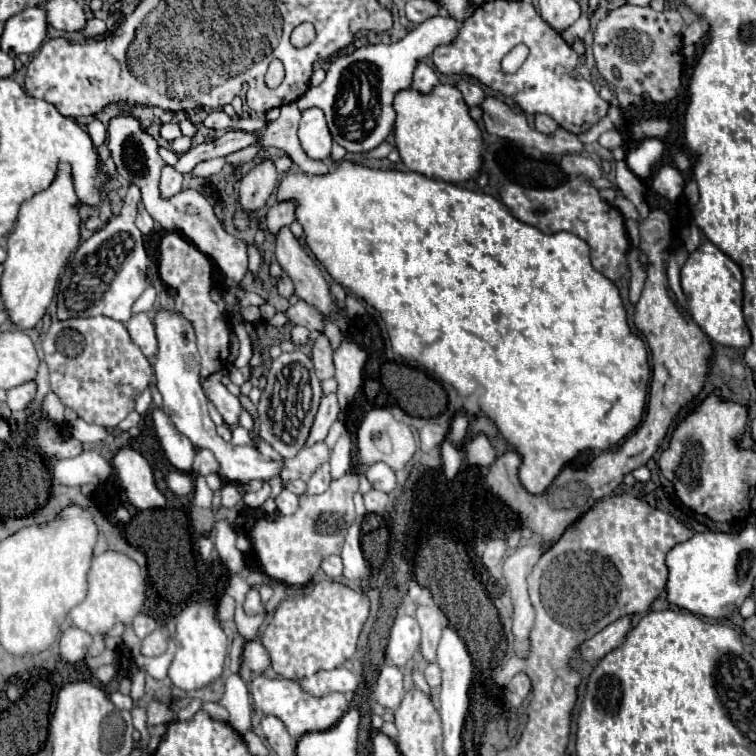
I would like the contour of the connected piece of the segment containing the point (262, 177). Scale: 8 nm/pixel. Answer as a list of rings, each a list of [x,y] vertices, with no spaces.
[[[264,158],[262,162],[254,164],[240,180],[240,204],[242,212],[234,216],[234,226],[238,230],[244,230],[248,226],[246,214],[254,212],[270,200],[270,194],[274,192],[278,182],[278,172],[272,158]]]

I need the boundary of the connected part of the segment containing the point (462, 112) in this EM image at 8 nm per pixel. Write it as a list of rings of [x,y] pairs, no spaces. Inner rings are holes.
[[[438,84],[428,94],[422,94],[414,88],[400,90],[394,96],[394,112],[396,112],[396,122],[394,122],[396,150],[400,152],[400,158],[408,170],[444,182],[462,182],[478,174],[482,164],[482,132],[476,126],[476,122],[470,118],[468,106],[462,100],[462,94],[456,86]]]

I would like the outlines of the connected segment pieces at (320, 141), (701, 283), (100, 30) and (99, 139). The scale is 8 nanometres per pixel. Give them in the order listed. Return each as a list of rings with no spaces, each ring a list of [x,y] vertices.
[[[308,108],[302,112],[298,138],[302,142],[304,152],[312,160],[326,160],[330,156],[332,136],[320,108]]]
[[[704,242],[688,256],[680,278],[692,318],[710,340],[730,348],[748,348],[752,344],[742,314],[742,270],[730,256],[718,250],[712,242]]]
[[[100,18],[88,20],[88,26],[82,30],[84,36],[96,36],[96,34],[104,34],[104,32],[106,32],[106,22]]]
[[[94,119],[87,125],[87,130],[95,147],[103,145],[106,141],[107,128],[99,120]]]

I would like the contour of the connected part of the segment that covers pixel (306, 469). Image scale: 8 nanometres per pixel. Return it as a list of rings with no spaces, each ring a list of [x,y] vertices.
[[[318,442],[308,448],[302,448],[302,452],[298,452],[298,456],[294,460],[284,462],[284,468],[280,474],[284,487],[287,486],[289,480],[294,480],[294,478],[308,480],[314,474],[314,470],[328,458],[330,458],[330,450],[328,450],[326,442]]]

